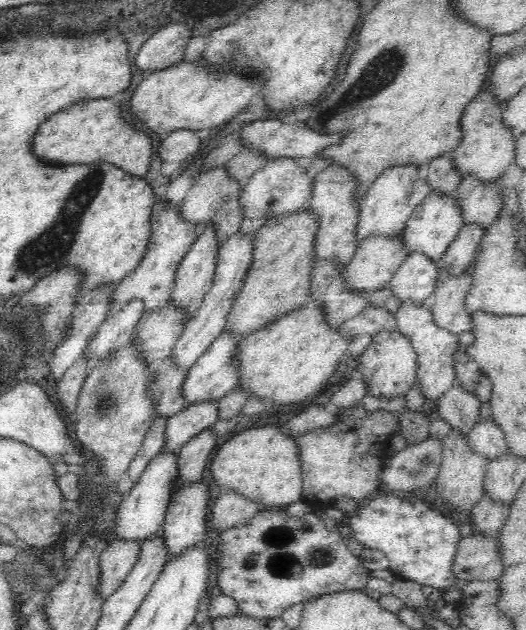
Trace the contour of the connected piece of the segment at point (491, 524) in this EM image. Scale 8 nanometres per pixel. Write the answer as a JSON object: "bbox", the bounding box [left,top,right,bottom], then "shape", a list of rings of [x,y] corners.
{"bbox":[469,494,509,536],"shape":[[[484,494],[470,511],[469,523],[473,523],[475,527],[473,535],[499,536],[509,513],[509,504],[491,500]]]}

